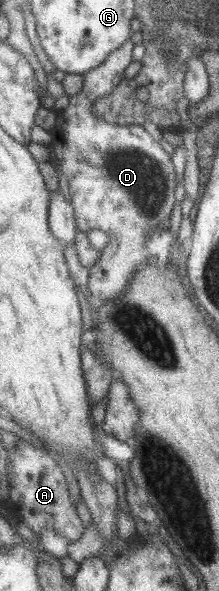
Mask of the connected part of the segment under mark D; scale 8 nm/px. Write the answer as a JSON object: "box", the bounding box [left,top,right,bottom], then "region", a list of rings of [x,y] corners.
{"box":[53,40,178,303],"region":[[[129,40],[111,53],[103,65],[84,74],[83,91],[70,96],[69,105],[61,110],[61,119],[65,123],[57,125],[62,131],[53,133],[53,147],[59,155],[56,159],[69,179],[79,230],[89,233],[101,229],[110,237],[103,256],[90,269],[89,290],[99,303],[121,299],[129,289],[134,273],[155,261],[153,253],[147,251],[147,241],[151,233],[161,231],[161,225],[169,221],[177,201],[178,173],[160,140],[149,135],[143,126],[117,126],[92,110],[97,98],[110,94],[124,80],[123,71],[134,62],[133,47],[135,43]]]}

